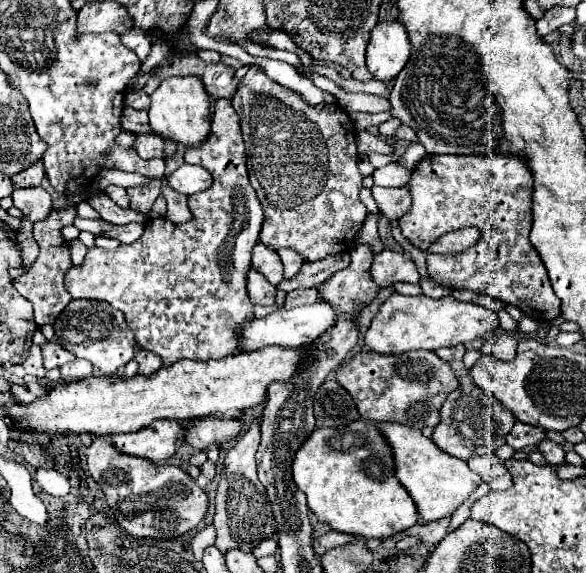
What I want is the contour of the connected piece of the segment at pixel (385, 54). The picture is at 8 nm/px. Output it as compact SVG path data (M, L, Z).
M399 20L377 22L369 34L367 44L367 70L375 80L391 82L401 68L407 64L411 54L411 42L407 38L405 26Z

